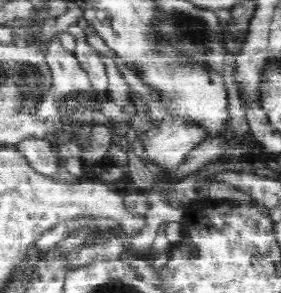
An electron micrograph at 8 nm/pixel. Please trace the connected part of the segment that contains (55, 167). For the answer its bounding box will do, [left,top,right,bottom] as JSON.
[18,138,80,185]

